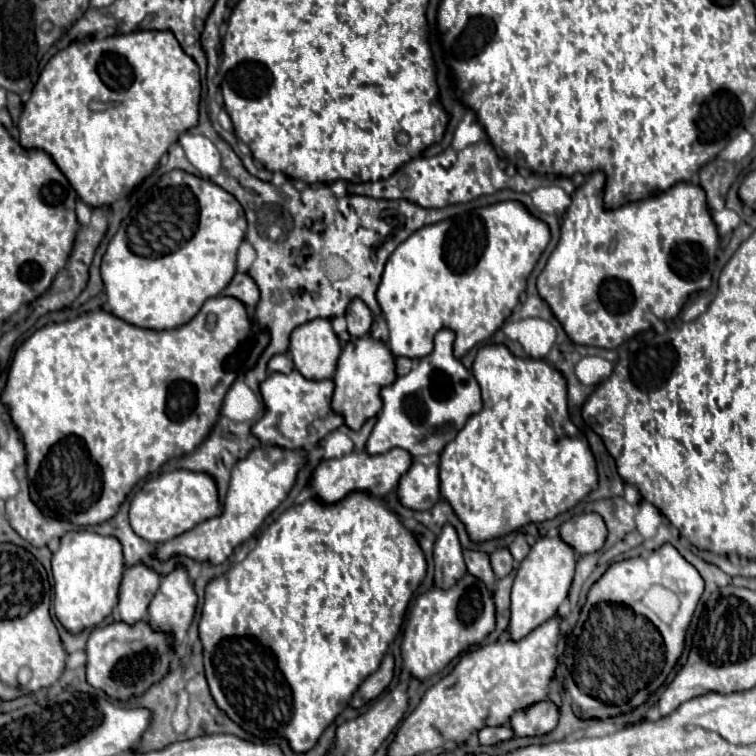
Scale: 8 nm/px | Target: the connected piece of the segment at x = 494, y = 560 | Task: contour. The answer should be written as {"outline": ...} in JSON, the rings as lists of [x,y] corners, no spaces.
{"outline":[[[499,548],[491,554],[491,564],[493,564],[493,572],[495,576],[503,578],[513,570],[513,556],[509,552],[509,548]]]}

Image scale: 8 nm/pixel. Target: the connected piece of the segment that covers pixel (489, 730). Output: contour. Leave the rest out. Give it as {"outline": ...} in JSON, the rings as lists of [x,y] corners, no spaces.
{"outline":[[[509,724],[503,726],[485,726],[479,730],[479,742],[481,744],[497,744],[501,740],[509,740],[513,736],[513,728]]]}

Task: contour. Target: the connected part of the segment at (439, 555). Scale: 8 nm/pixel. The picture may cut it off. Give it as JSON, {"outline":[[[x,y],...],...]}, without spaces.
{"outline":[[[445,524],[443,532],[435,540],[433,560],[435,560],[435,584],[441,584],[441,588],[449,588],[449,584],[455,584],[465,574],[467,568],[461,554],[459,536],[451,524]]]}

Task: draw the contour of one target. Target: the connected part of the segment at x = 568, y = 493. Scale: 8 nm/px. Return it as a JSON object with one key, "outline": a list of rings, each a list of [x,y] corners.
{"outline":[[[489,344],[479,348],[475,362],[473,362],[473,374],[481,386],[481,394],[483,394],[483,410],[479,414],[473,414],[469,418],[469,422],[465,424],[465,428],[455,436],[453,442],[449,442],[443,452],[441,452],[441,496],[445,500],[449,500],[449,504],[453,506],[453,510],[457,512],[457,516],[461,518],[461,522],[465,524],[469,538],[473,542],[483,542],[489,538],[497,538],[503,536],[507,532],[519,530],[521,526],[529,524],[529,522],[543,522],[543,520],[551,520],[557,514],[573,508],[579,500],[583,500],[589,492],[593,492],[597,488],[597,466],[595,466],[595,458],[591,456],[591,448],[587,438],[583,436],[583,432],[571,422],[569,418],[569,410],[567,410],[567,380],[565,376],[551,366],[547,360],[533,360],[533,358],[517,358],[515,354],[511,354],[511,350],[505,344]]]}

